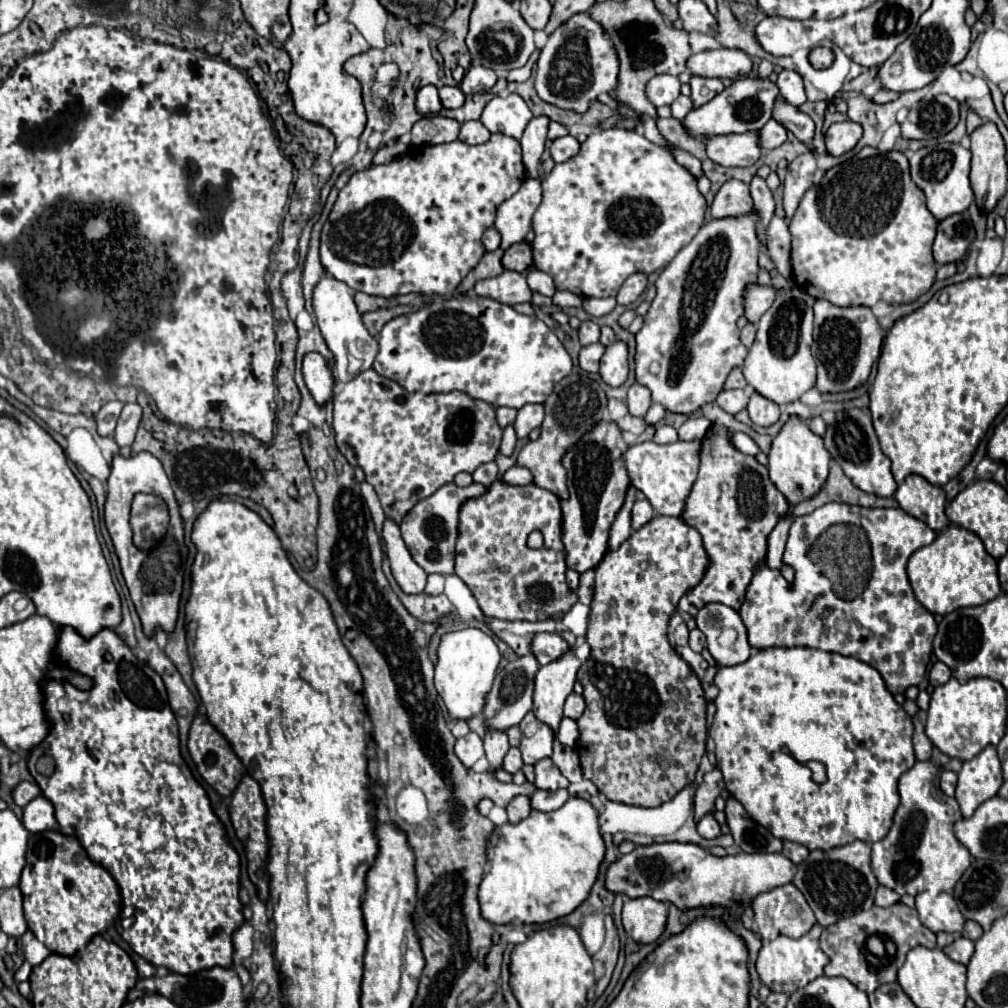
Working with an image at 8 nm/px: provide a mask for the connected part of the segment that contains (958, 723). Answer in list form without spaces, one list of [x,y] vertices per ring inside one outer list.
[[[951,677],[945,685],[935,687],[931,693],[931,705],[927,709],[927,737],[945,755],[961,761],[973,759],[987,745],[997,745],[1005,735],[1007,717],[1007,691],[999,681],[987,677],[973,677],[967,683],[959,683]]]

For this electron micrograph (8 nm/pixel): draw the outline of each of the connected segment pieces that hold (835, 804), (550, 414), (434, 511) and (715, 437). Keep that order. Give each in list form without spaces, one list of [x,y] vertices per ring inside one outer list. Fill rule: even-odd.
[[[769,647],[769,649],[759,649],[753,651],[751,657],[745,663],[733,665],[733,667],[719,667],[715,673],[715,685],[719,687],[719,695],[715,699],[717,711],[713,717],[713,725],[709,729],[709,735],[713,735],[717,743],[717,767],[723,773],[725,787],[727,791],[743,803],[745,811],[755,819],[759,825],[767,827],[771,835],[777,839],[787,839],[805,845],[809,851],[821,849],[829,851],[837,845],[847,845],[853,841],[865,841],[865,843],[875,843],[887,835],[887,831],[893,825],[893,815],[899,805],[899,793],[897,793],[897,781],[899,777],[909,771],[915,765],[915,753],[911,745],[911,735],[913,735],[913,723],[911,717],[903,711],[901,705],[895,703],[893,695],[887,691],[881,675],[867,663],[861,663],[853,657],[845,657],[839,653],[829,653],[821,649],[809,649],[809,647],[791,647],[791,649],[781,649],[781,647]],[[781,747],[787,747],[789,753],[781,753]],[[809,761],[821,761],[827,767],[827,783],[817,785],[811,779],[811,771],[807,767]]]
[[[571,373],[563,377],[553,393],[545,401],[545,419],[541,425],[541,435],[537,441],[529,441],[517,455],[517,465],[525,467],[533,473],[535,485],[553,491],[555,495],[567,497],[565,487],[565,469],[561,467],[563,453],[581,439],[597,421],[603,419],[603,411],[607,407],[607,397],[601,385],[591,379],[587,373]]]
[[[447,483],[435,491],[435,495],[421,499],[411,507],[411,511],[401,521],[403,541],[413,557],[413,561],[423,567],[425,573],[453,573],[455,565],[455,541],[457,541],[457,525],[459,525],[459,509],[467,499],[481,497],[487,491],[481,483],[471,483],[467,487],[457,487],[455,483]]]
[[[713,425],[701,439],[699,455],[699,477],[681,519],[699,531],[709,565],[703,579],[687,593],[687,599],[699,609],[707,603],[723,603],[739,611],[753,569],[767,555],[767,537],[777,521],[789,513],[789,503],[771,483],[767,467],[735,449],[729,427]]]

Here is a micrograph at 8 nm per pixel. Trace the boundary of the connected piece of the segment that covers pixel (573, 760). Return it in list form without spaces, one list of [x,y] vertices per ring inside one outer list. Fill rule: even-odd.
[[[555,741],[555,743],[553,743],[551,761],[559,767],[559,771],[561,771],[571,783],[579,783],[579,781],[583,779],[579,755],[577,755],[577,751],[575,751],[573,747],[567,747],[567,745]]]

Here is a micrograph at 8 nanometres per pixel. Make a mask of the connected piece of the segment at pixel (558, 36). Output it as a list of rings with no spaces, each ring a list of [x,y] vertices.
[[[587,13],[573,15],[563,27],[559,27],[541,49],[537,61],[535,89],[541,99],[561,107],[583,113],[587,103],[595,101],[601,93],[611,93],[617,85],[619,59],[615,55],[613,43],[599,23],[595,23]]]

